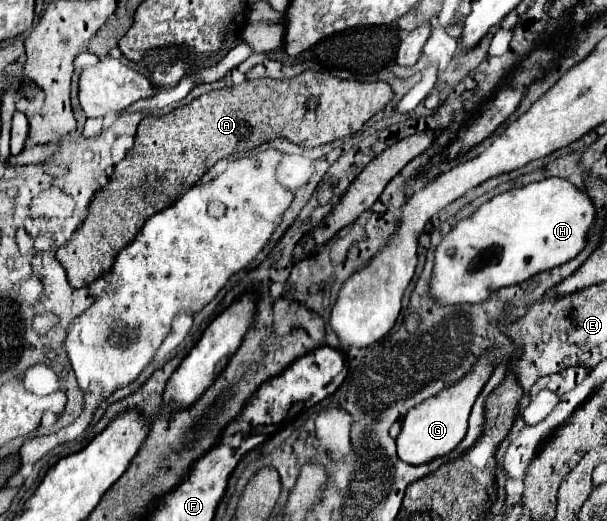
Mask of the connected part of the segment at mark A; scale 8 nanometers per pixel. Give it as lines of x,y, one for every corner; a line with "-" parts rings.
305,71
299,77
283,79
283,81
267,79
267,77
253,81
247,79
241,85
205,93
199,99
191,101
189,105
179,107
163,117
145,117
139,123
133,149
125,155
123,161
115,165
115,171
105,191
99,191
91,201
87,219
73,233
71,241
57,249
57,259
67,271
69,285
75,289
87,287
95,279
111,271
119,251
125,249
135,239
135,235
141,231
145,221
151,215
167,209
173,203
173,199
181,197
187,191
187,183
189,187
193,187
201,179
201,175
213,165
213,155
217,163
223,157
251,151
275,137
289,139
307,149
319,147
329,141
357,133
365,125
365,121
369,121
377,111
381,111
391,99
393,99
393,91
383,81
363,83
355,79
339,79
321,71

